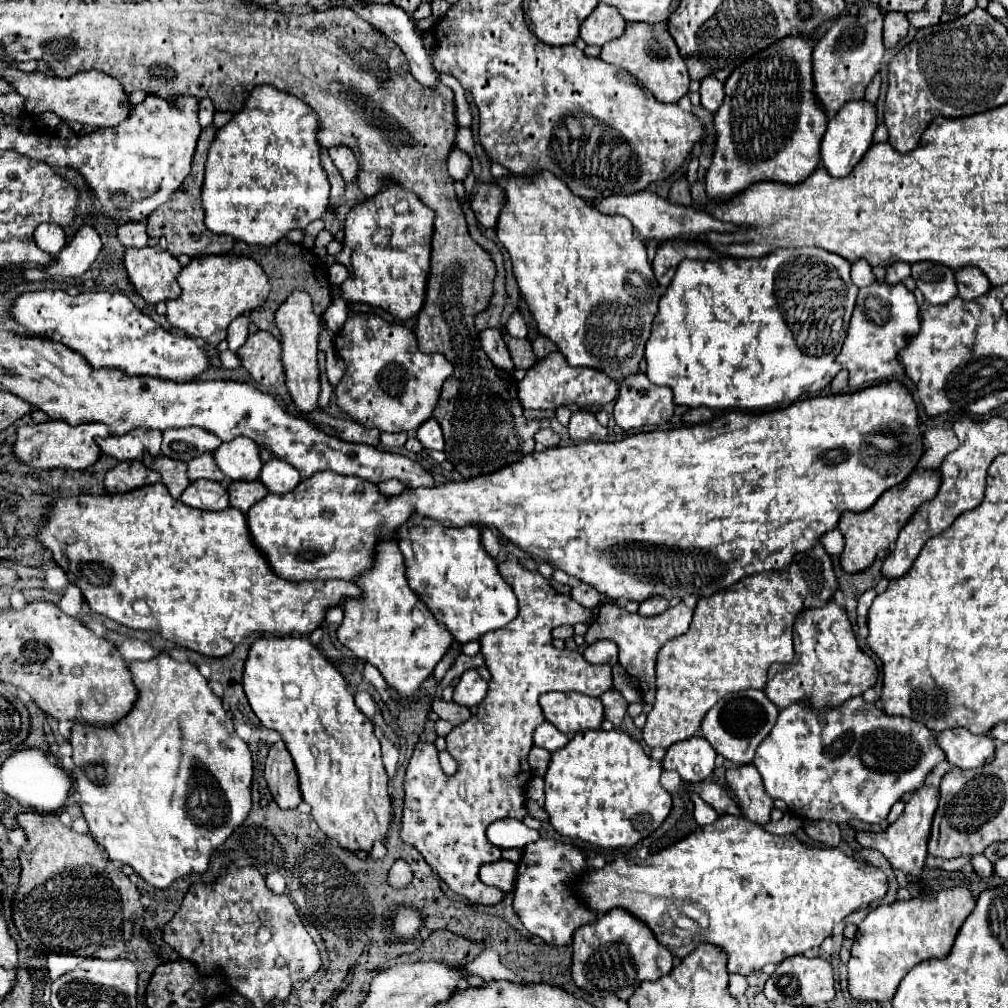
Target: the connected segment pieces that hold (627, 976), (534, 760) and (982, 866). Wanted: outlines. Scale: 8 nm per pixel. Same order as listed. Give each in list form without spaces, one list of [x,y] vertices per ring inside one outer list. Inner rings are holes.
[[[614,908],[600,916],[594,924],[578,928],[574,932],[572,948],[572,978],[594,998],[614,994],[628,1000],[642,982],[658,980],[672,970],[672,954],[658,944],[648,926],[642,926],[638,918],[622,908]]]
[[[534,746],[528,754],[528,764],[534,772],[534,776],[544,776],[546,770],[548,770],[548,762],[550,762],[550,752],[548,750],[542,750],[538,746]]]
[[[978,854],[978,856],[972,858],[972,868],[974,868],[974,872],[980,874],[980,876],[992,876],[992,874],[994,874],[994,872],[992,872],[992,864],[988,862],[988,858],[986,858],[984,854]]]

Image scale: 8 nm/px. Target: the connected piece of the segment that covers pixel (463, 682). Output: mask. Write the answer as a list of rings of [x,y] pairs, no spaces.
[[[466,670],[462,674],[458,686],[454,688],[454,702],[460,706],[466,706],[466,708],[478,706],[484,700],[486,690],[488,690],[486,680],[482,680],[476,670]]]

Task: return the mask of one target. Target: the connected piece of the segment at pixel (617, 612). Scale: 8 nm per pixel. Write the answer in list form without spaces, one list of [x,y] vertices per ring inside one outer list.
[[[604,602],[600,606],[600,616],[598,616],[596,624],[588,628],[588,632],[584,634],[584,640],[586,640],[586,644],[594,644],[598,640],[616,642],[620,648],[622,668],[630,676],[638,678],[640,688],[642,688],[642,698],[650,706],[654,702],[654,694],[656,694],[656,674],[654,674],[656,654],[668,640],[684,634],[690,626],[690,620],[692,620],[692,608],[688,608],[684,602],[670,606],[666,612],[658,614],[658,616],[650,616],[650,618],[644,618],[640,614],[630,614],[614,602]]]

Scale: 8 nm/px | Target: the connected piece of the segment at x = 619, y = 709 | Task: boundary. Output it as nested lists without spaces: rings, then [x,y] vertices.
[[[616,688],[604,692],[604,694],[600,696],[600,700],[602,700],[602,704],[604,704],[604,718],[610,720],[610,722],[618,728],[620,722],[622,722],[622,718],[626,716],[628,702],[622,698],[622,694],[620,694]]]

